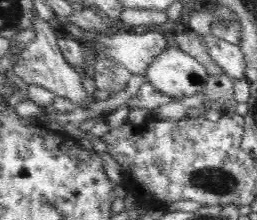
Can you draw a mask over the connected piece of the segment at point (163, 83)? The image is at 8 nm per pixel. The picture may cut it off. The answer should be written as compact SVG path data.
M172 46L151 61L147 74L151 84L172 99L203 91L210 77L204 64L180 47Z

